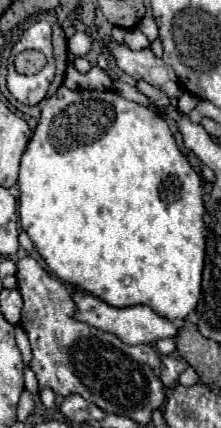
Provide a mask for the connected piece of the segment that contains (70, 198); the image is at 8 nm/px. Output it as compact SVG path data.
M60 88L52 98L46 100L46 106L42 108L42 116L38 126L34 128L34 134L24 150L22 162L20 162L20 226L26 230L30 240L34 242L38 254L44 258L46 266L68 284L100 298L102 302L114 306L114 308L126 308L136 304L146 304L152 310L156 310L162 318L176 320L186 318L198 304L200 296L200 282L202 282L202 268L204 268L204 202L202 202L202 180L194 172L194 168L188 164L188 160L178 150L174 136L168 128L168 124L150 108L140 106L136 102L130 102L110 90L70 90Z

